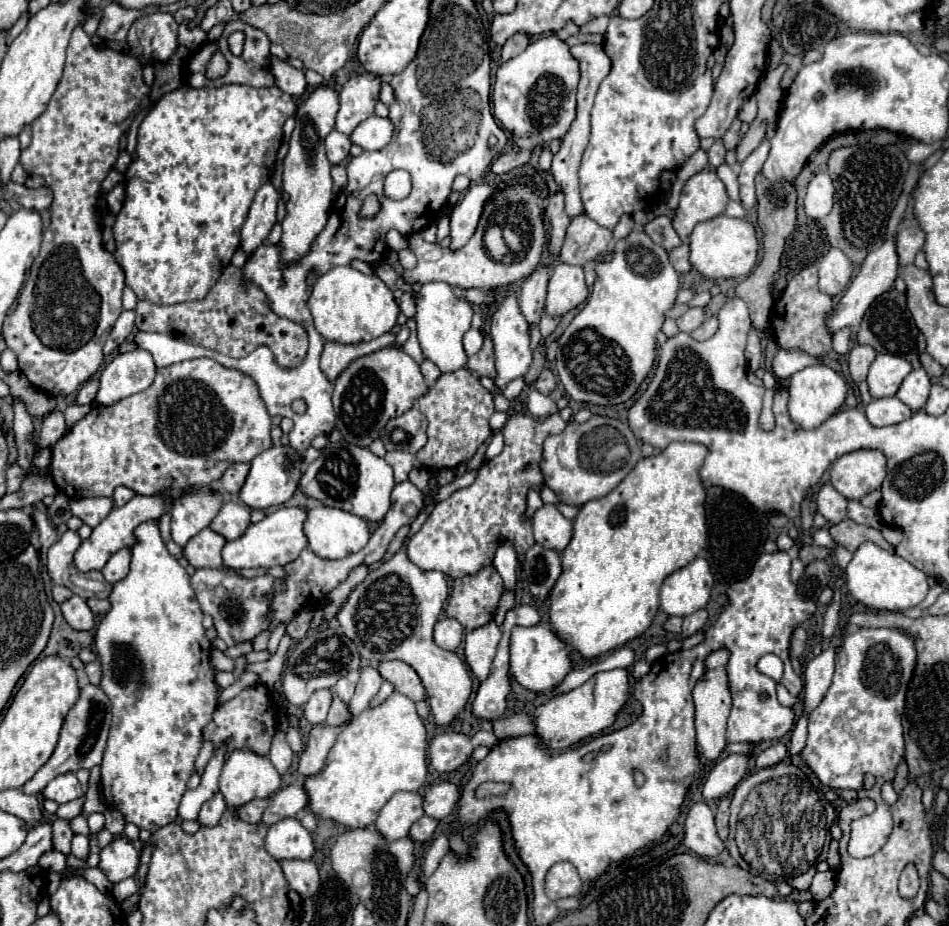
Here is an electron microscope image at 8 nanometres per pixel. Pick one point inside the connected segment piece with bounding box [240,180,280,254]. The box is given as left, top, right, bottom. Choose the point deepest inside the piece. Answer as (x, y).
(262, 216)

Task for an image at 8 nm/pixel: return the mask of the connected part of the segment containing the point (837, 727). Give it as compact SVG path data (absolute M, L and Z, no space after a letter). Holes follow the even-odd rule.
M856 628L844 638L842 646L836 652L836 672L832 686L828 688L820 706L808 716L808 740L800 756L810 764L820 782L830 788L854 788L858 792L858 798L872 798L876 802L876 810L872 816L864 816L852 822L852 838L848 844L848 852L854 858L864 858L878 852L892 832L890 806L882 800L880 788L884 782L894 780L896 766L906 754L902 712L906 706L906 688L914 676L916 656L918 654L914 652L914 640L910 640L910 636L906 636L904 632L892 628ZM866 774L876 776L876 784L872 790L864 790L862 786Z

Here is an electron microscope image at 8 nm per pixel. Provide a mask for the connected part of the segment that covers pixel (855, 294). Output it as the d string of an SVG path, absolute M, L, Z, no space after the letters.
M896 234L888 236L876 250L872 250L866 260L862 262L862 268L858 272L858 276L850 282L848 290L842 294L840 302L834 306L834 310L828 314L826 322L828 322L828 328L832 332L840 330L842 326L858 326L862 322L862 316L866 314L866 308L882 294L882 292L888 292L894 284L894 280L898 278L898 270L900 270L900 264L898 264L898 252L894 248L894 240L896 240Z

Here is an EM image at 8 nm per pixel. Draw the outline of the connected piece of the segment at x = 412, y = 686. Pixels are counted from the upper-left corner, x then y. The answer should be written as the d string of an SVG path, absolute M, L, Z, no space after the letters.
M392 660L392 662L382 662L380 664L380 674L384 680L388 680L396 692L408 696L410 700L418 702L426 698L426 688L422 686L422 680L418 678L416 670L408 666L406 662Z

